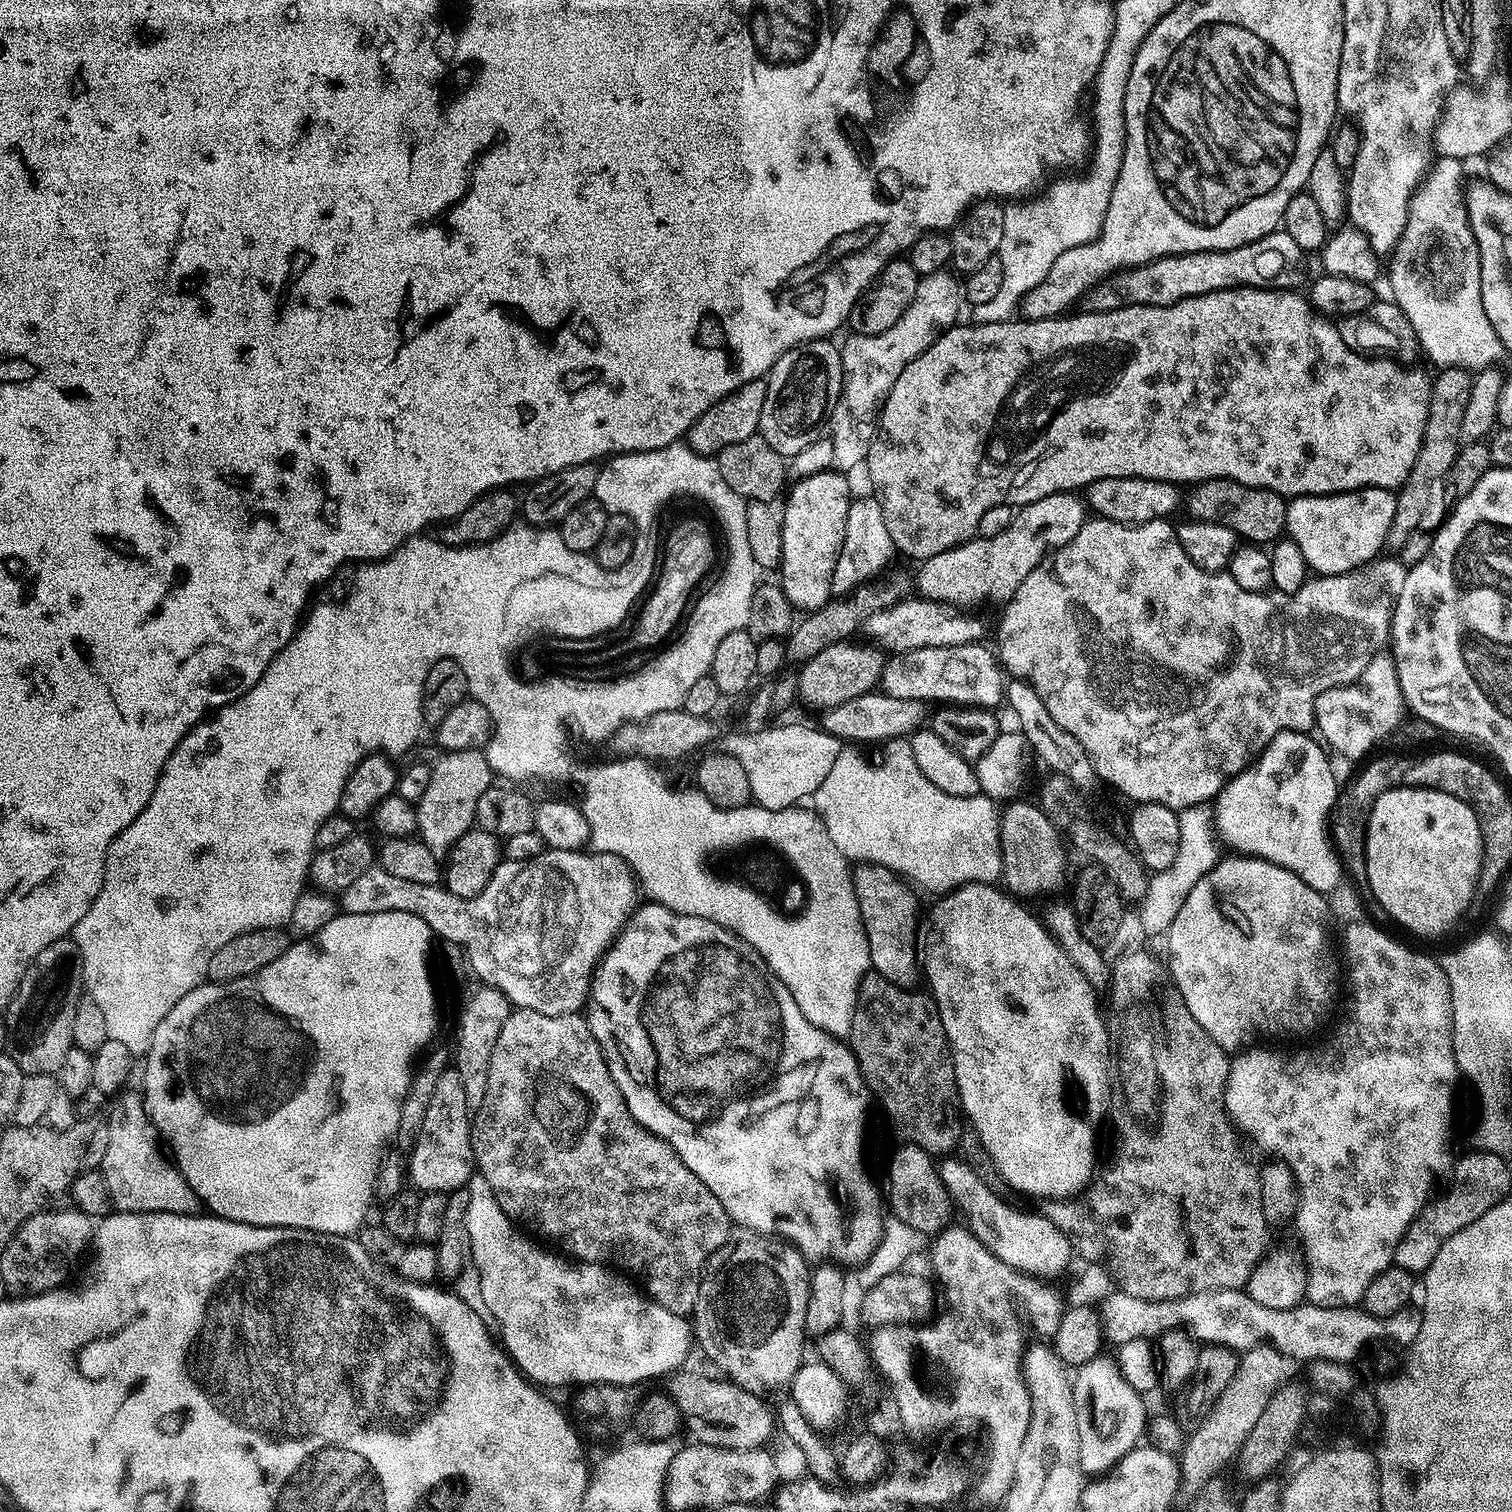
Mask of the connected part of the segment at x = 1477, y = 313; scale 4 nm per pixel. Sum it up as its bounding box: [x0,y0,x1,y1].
[1388,156,1505,370]

